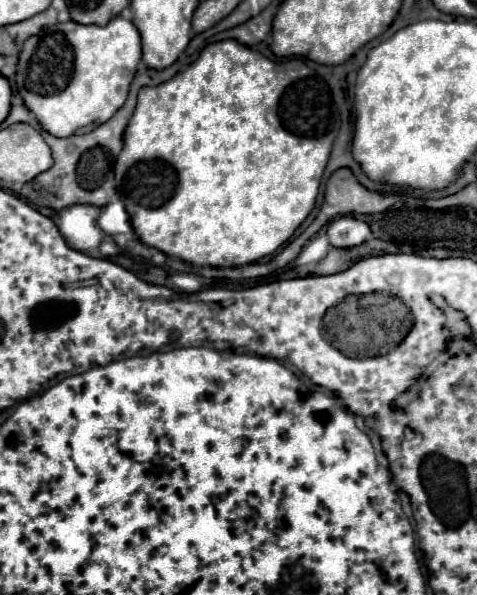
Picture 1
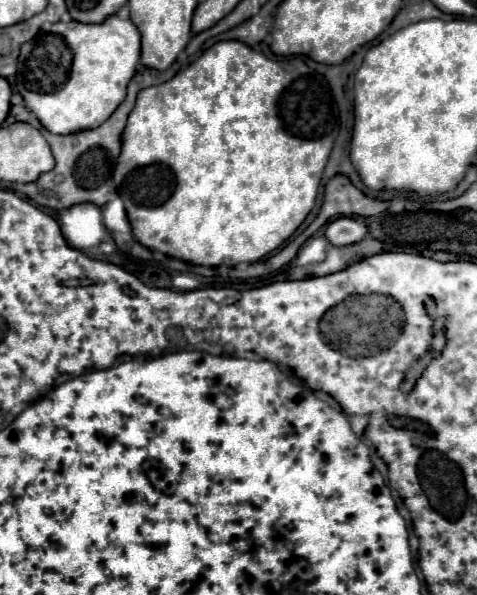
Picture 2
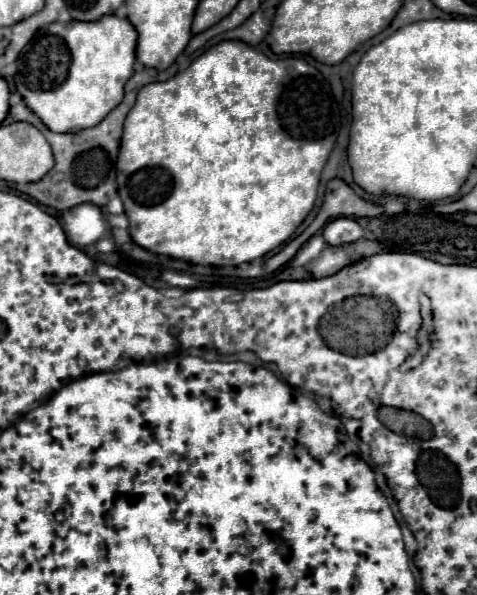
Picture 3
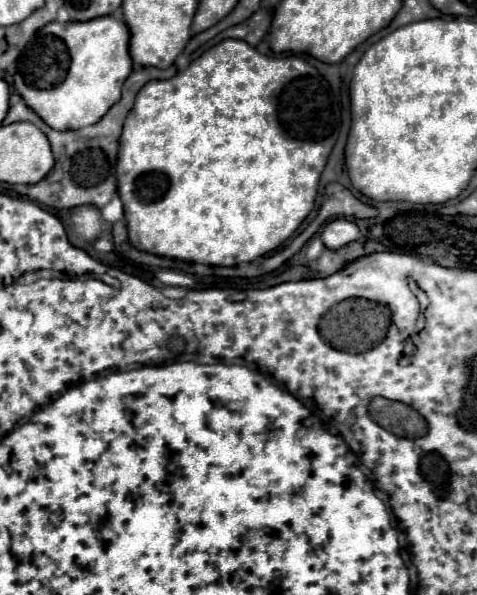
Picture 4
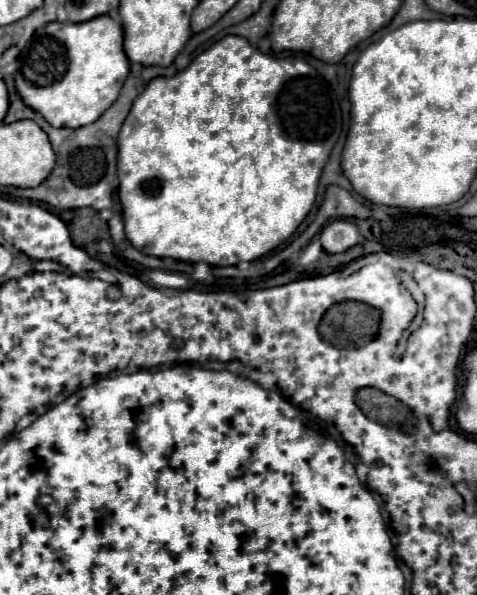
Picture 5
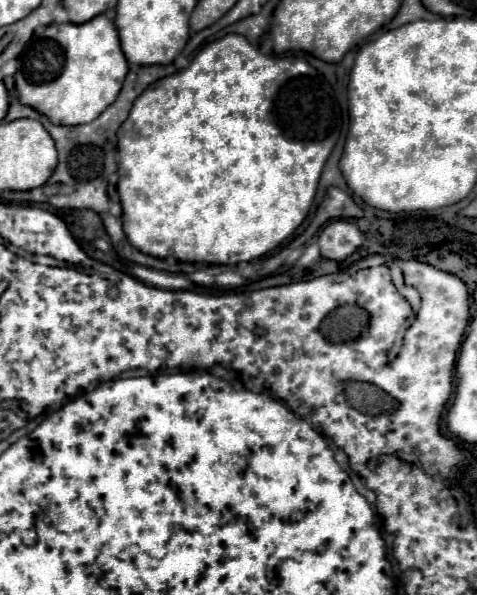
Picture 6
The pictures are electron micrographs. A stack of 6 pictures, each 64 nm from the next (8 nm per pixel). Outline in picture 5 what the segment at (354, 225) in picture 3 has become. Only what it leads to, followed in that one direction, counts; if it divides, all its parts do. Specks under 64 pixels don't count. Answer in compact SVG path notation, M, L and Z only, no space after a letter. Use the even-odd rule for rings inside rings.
M332 220L320 232L320 242L324 252L342 254L360 242L360 232L356 224L346 220Z

